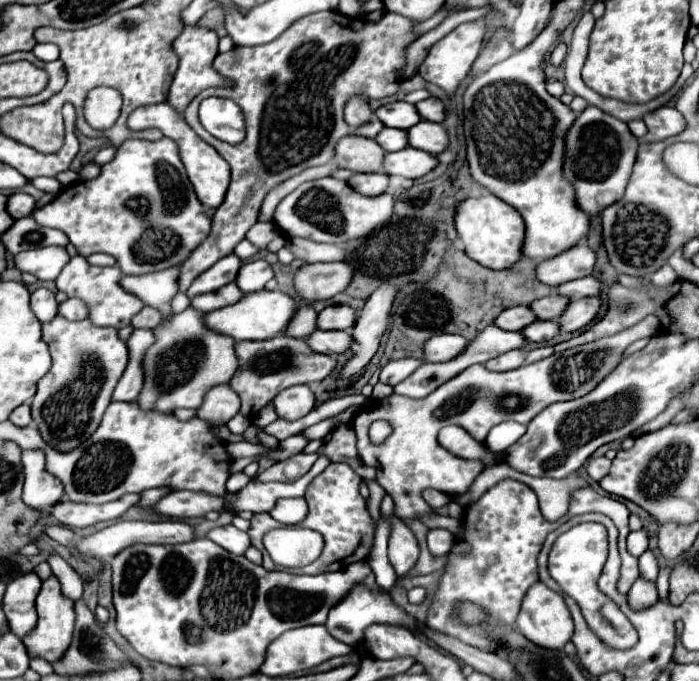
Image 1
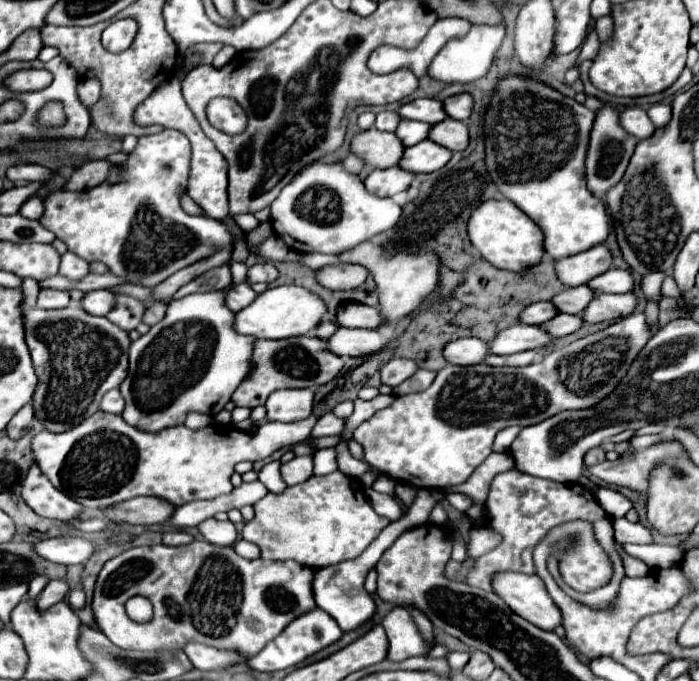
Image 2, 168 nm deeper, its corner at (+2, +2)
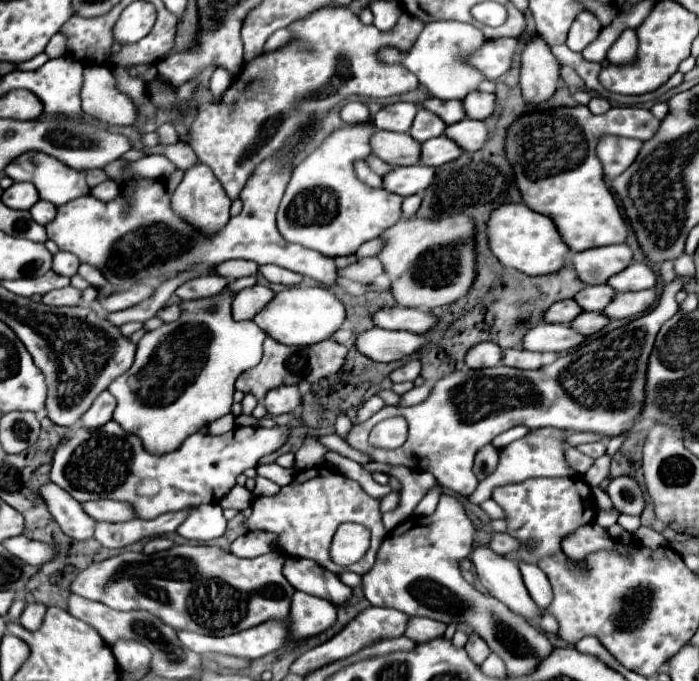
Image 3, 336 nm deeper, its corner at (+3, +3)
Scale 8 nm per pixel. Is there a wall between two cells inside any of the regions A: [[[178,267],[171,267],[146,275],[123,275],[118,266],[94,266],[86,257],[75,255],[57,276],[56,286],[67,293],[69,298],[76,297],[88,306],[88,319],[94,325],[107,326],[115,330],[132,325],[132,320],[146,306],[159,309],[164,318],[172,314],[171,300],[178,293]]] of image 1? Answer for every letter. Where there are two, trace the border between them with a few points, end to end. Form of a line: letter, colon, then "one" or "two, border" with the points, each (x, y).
A: two, border (122, 274), (119, 279), (120, 286), (124, 290), (135, 294), (146, 305)

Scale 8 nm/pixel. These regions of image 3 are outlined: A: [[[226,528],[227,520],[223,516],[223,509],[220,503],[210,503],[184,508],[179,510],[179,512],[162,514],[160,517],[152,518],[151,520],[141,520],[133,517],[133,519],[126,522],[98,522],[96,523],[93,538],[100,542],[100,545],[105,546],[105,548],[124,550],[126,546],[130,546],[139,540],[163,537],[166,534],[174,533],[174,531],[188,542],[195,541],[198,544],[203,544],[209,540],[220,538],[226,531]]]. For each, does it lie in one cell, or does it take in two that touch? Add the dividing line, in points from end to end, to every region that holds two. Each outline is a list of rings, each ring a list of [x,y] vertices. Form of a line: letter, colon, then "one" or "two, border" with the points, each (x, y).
A: two, border (191, 507), (185, 518), (176, 527), (176, 530)

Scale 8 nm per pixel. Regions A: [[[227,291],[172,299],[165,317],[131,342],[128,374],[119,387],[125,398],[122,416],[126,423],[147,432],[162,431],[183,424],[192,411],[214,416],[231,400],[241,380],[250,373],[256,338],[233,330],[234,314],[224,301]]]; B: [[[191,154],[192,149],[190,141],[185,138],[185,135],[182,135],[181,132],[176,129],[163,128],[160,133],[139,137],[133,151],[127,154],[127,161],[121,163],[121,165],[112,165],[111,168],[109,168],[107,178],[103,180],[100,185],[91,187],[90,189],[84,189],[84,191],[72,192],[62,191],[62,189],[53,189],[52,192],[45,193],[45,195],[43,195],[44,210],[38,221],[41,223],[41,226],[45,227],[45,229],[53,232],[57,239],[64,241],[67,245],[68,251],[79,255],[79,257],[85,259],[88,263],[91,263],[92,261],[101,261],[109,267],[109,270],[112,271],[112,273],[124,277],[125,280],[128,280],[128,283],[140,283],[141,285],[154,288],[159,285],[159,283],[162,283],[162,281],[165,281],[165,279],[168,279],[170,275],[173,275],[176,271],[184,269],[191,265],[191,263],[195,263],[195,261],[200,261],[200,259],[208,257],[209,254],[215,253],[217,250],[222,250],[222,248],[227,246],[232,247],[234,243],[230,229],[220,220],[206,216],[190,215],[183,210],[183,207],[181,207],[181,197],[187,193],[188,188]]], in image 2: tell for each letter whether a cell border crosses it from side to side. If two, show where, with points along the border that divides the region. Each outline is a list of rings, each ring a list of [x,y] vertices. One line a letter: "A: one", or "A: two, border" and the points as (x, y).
A: one
B: one

